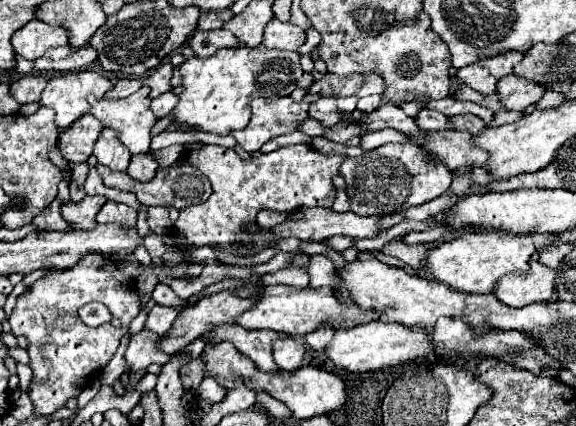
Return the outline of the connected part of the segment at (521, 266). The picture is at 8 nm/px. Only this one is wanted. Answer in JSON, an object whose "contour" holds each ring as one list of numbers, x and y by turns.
{"contour":[[480,230,466,232,450,242,442,242,430,250,426,258,426,266,432,276,454,290,474,292,474,294,490,294,494,286,498,286,498,278,510,272,530,270,530,258,536,252,532,242,532,234,512,234,504,230]]}

